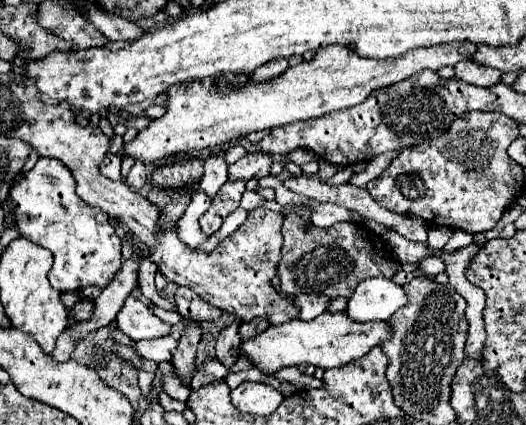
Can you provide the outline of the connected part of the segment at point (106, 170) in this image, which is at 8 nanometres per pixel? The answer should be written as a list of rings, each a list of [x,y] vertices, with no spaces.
[[[108,153],[108,155],[104,157],[102,165],[100,165],[100,173],[102,173],[104,177],[108,177],[108,179],[122,179],[122,175],[120,175],[120,163],[122,163],[120,155]]]

